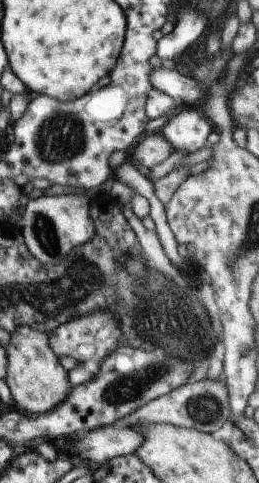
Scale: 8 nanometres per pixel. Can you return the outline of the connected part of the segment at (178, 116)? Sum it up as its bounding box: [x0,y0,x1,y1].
[160,107,214,153]

